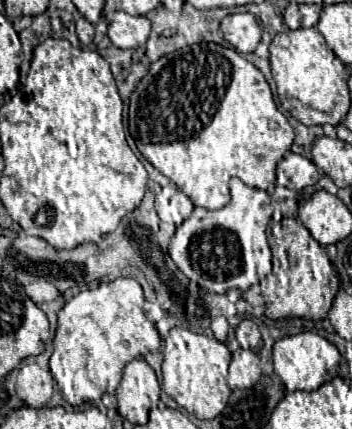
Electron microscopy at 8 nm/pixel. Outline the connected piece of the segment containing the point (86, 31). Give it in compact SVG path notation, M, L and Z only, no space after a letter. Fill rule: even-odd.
M83 16L77 20L77 36L79 36L81 44L91 44L93 36L95 36L95 26L91 22L87 22Z

